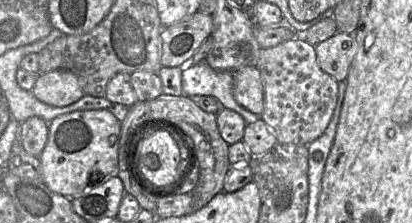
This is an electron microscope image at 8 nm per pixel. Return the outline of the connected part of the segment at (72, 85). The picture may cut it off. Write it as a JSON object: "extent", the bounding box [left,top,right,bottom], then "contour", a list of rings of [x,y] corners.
{"extent":[31,69,85,107],"contour":[[[63,69],[38,74],[31,92],[41,102],[55,107],[69,106],[85,95],[78,77]]]}

